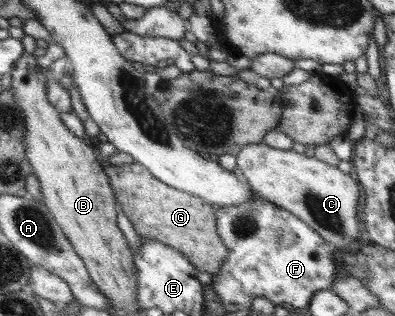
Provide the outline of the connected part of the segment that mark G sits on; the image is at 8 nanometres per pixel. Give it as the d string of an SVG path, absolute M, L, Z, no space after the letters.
M140 164L104 168L112 178L115 203L123 210L139 236L182 251L200 272L216 274L220 270L228 256L228 249L216 233L216 206L204 202L200 196L164 184Z

